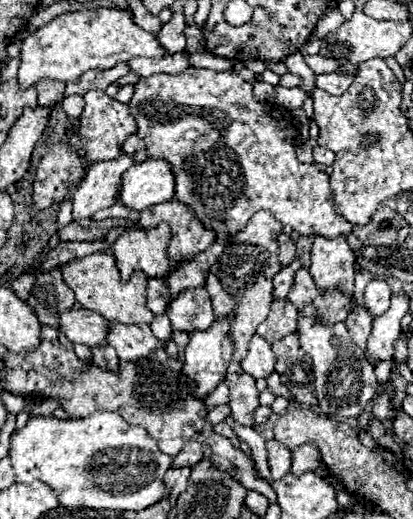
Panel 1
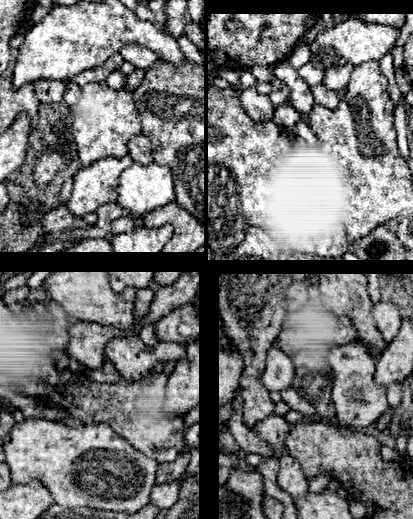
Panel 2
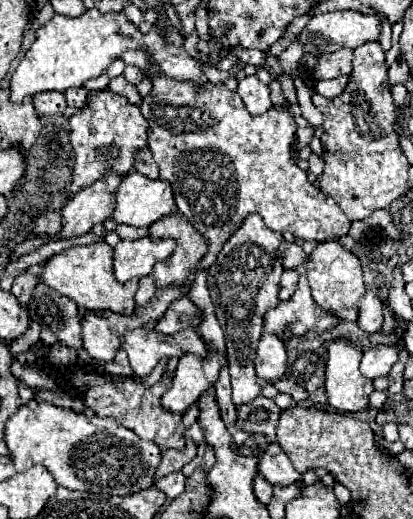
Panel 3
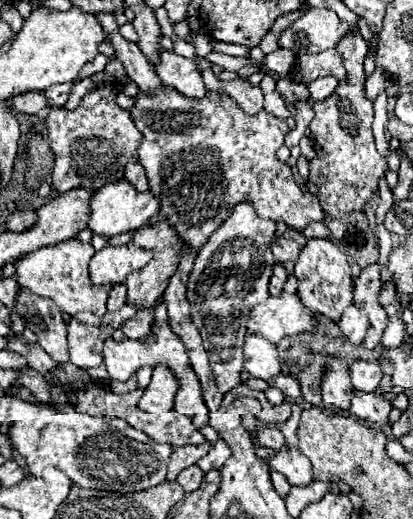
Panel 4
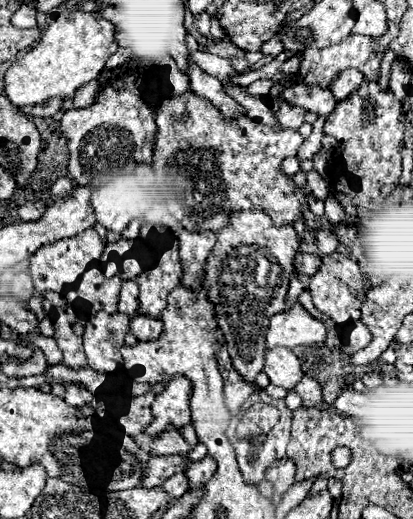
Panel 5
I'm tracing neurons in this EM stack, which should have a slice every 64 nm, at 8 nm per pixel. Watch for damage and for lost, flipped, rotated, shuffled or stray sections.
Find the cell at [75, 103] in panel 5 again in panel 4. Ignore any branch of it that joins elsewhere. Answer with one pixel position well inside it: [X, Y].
[56, 98]

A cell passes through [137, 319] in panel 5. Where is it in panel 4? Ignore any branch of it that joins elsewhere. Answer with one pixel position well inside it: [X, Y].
[140, 326]

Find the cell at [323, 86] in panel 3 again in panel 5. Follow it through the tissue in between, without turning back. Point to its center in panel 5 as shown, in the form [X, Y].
[348, 82]

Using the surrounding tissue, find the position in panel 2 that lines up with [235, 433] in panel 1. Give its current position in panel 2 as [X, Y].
[249, 445]

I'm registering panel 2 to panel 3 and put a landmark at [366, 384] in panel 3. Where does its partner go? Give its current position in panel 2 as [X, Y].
[378, 398]

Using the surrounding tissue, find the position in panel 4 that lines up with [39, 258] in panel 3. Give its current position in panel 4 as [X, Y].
[21, 258]

